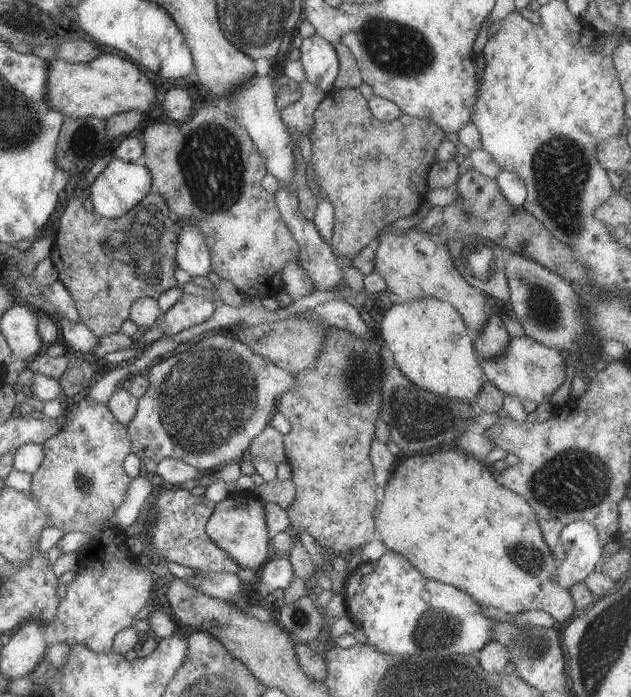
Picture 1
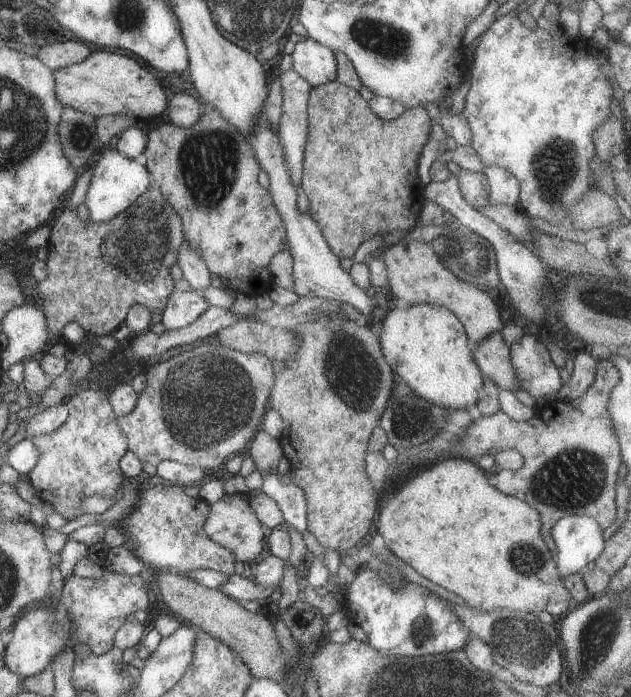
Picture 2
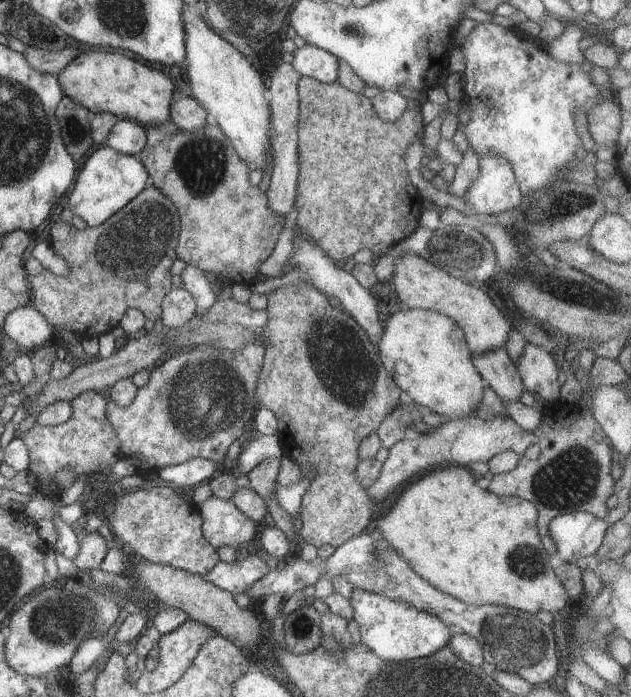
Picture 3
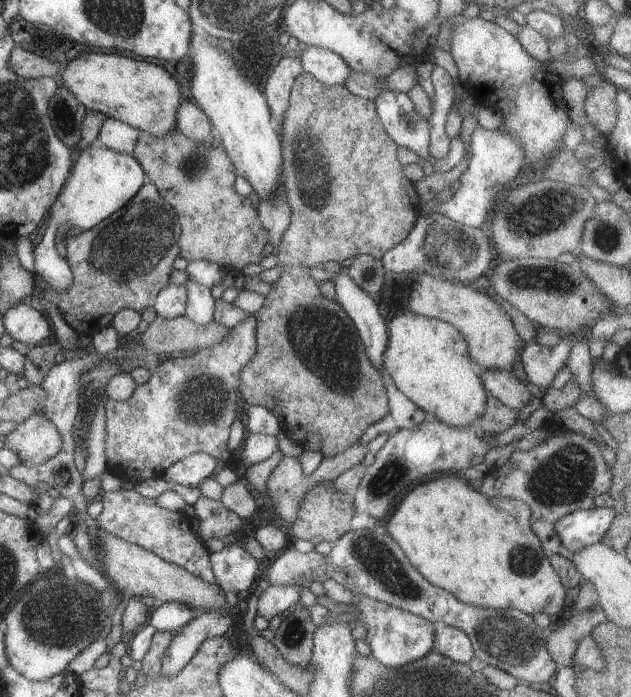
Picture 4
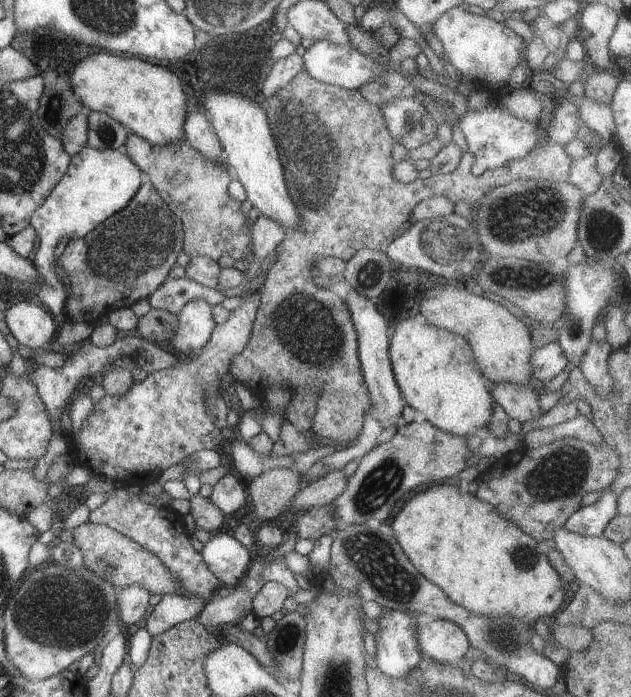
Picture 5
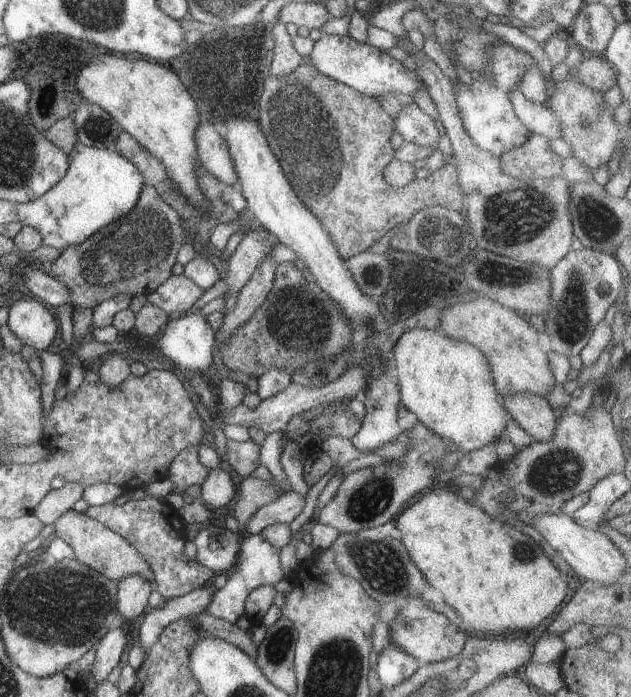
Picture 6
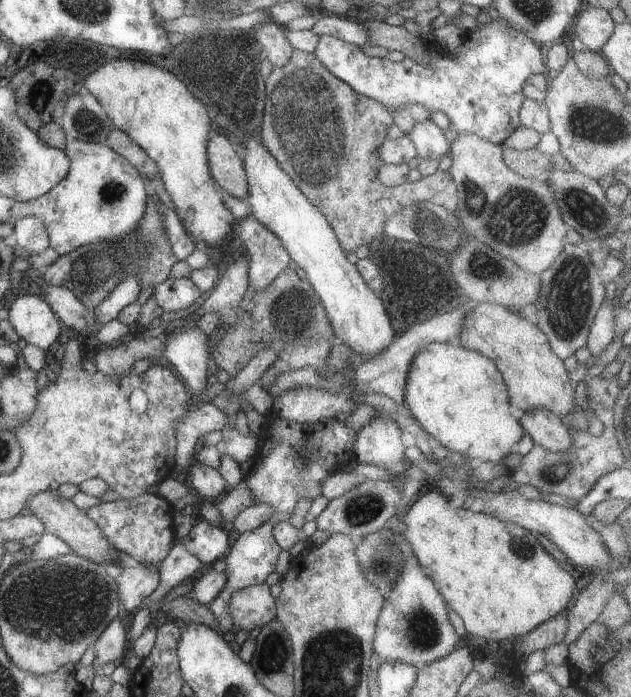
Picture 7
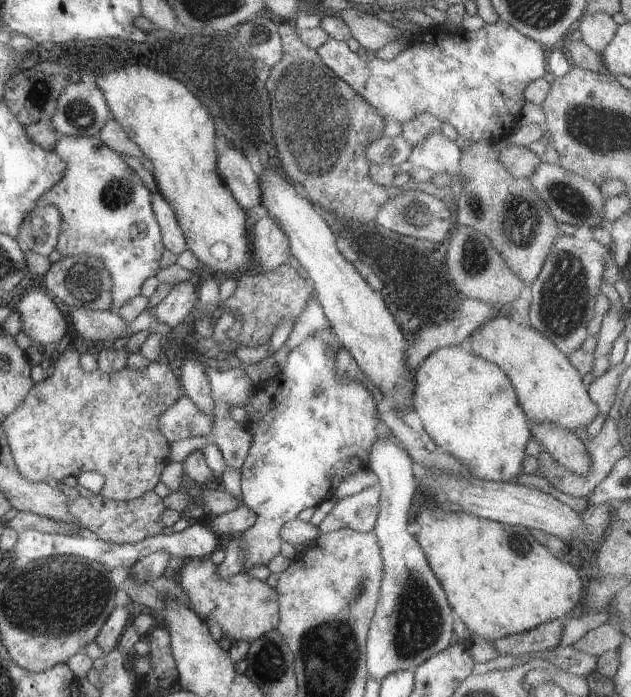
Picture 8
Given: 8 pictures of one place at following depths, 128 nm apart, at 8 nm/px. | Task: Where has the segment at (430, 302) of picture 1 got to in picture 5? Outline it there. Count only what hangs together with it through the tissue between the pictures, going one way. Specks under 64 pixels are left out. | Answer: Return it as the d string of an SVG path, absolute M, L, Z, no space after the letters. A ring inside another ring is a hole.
M414 318L400 319L391 331L389 357L403 398L419 418L462 438L486 429L495 404L490 392L495 383L480 372L470 345L458 333L416 323Z

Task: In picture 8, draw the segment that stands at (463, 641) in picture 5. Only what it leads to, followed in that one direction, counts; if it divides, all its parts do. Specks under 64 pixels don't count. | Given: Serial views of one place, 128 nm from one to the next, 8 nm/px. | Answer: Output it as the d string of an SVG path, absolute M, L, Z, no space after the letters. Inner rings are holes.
M390 434L382 440L376 440L376 444L370 450L368 467L378 477L378 486L381 489L380 512L374 525L373 533L378 539L383 558L383 577L380 585L380 598L372 622L368 631L366 643L366 666L368 676L381 681L388 674L396 671L418 668L431 656L440 654L454 642L456 637L452 624L456 619L455 612L450 608L446 593L436 575L432 572L426 555L416 538L408 532L410 522L410 508L412 499L416 494L417 478L414 477L414 466L410 455L398 444L397 439Z

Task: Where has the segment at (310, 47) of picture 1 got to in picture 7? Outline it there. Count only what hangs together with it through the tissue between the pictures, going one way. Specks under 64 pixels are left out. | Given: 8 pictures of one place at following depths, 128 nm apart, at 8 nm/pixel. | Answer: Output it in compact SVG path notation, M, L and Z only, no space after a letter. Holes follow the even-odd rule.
M505 19L493 20L481 30L463 39L458 54L440 54L427 48L426 62L404 58L401 62L366 55L358 45L334 36L322 35L314 56L322 66L350 85L354 92L384 104L389 110L422 104L431 113L442 112L451 121L451 128L468 132L502 145L504 140L520 128L519 112L525 96L523 86L529 76L546 73L540 45Z

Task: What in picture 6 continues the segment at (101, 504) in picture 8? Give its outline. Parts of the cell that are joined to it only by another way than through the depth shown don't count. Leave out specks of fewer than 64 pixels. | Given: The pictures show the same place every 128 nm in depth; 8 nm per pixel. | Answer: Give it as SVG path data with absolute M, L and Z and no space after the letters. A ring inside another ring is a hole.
M145 497L142 500L130 499L122 505L108 502L102 506L89 506L85 515L105 524L106 528L128 540L140 552L140 556L150 564L150 570L154 574L154 587L161 595L185 595L214 581L216 574L212 570L202 566L198 560L190 560L184 554L186 524L178 511L166 501Z

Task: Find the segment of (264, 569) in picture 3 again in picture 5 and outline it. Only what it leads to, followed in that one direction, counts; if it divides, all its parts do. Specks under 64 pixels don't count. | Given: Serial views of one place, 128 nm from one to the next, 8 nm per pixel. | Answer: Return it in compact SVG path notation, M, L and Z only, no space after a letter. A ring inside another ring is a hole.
M216 534L203 545L202 558L210 572L230 590L238 586L246 574L254 554L230 534Z

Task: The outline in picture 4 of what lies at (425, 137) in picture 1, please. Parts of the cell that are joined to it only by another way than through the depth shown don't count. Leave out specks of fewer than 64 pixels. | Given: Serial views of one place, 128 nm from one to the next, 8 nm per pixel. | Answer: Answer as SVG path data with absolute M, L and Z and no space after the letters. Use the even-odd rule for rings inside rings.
M303 72L294 80L290 91L290 104L288 104L288 110L284 114L284 122L282 122L282 130L280 130L279 134L279 136L282 136L280 140L283 152L284 188L286 188L288 204L290 204L291 208L290 224L286 232L284 232L282 240L275 247L275 253L278 257L277 262L282 267L282 274L280 274L277 282L271 284L270 292L265 295L264 306L255 314L257 318L256 340L258 350L254 360L250 360L250 364L246 364L242 368L241 392L248 406L260 405L270 410L278 418L278 422L282 426L282 432L296 444L304 445L304 442L307 442L307 438L312 434L320 437L322 442L321 452L326 458L342 454L347 448L360 442L362 434L370 426L376 424L376 421L380 422L390 412L386 380L380 374L380 370L376 370L374 364L370 362L370 358L366 354L366 348L352 319L346 314L346 311L338 301L329 300L322 295L318 287L319 283L310 276L310 270L314 266L322 266L325 262L330 262L330 260L341 264L345 259L352 258L352 256L357 257L358 255L368 255L380 260L388 250L400 244L414 228L414 223L421 214L420 197L414 183L410 182L402 174L404 172L402 170L403 165L396 158L398 144L394 144L390 140L390 135L386 134L384 130L385 128L382 128L380 117L377 115L374 101L354 96L354 93L348 92L348 89L342 84L336 86L326 85L308 73Z

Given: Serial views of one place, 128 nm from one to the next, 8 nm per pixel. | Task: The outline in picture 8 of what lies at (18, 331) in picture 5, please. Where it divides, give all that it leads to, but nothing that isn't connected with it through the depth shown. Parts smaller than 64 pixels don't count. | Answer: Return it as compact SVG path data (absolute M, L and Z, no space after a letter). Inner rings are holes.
M43 291L24 296L12 311L20 316L21 330L41 348L62 340L68 332L64 314L52 301L52 296Z

